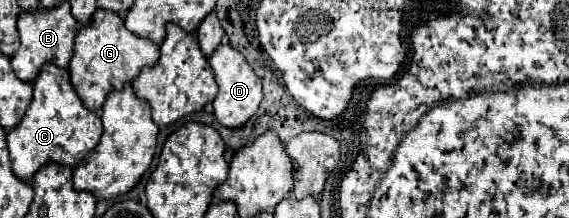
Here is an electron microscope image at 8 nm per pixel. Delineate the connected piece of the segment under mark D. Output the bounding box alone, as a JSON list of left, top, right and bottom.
[209,42,261,130]

